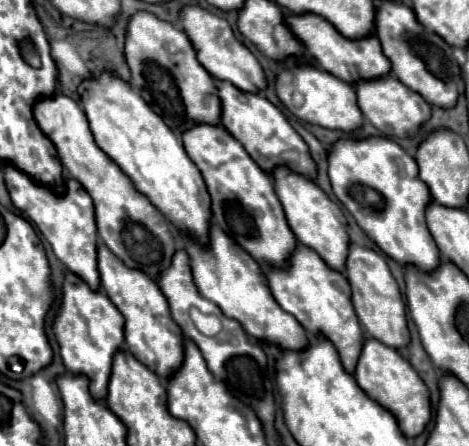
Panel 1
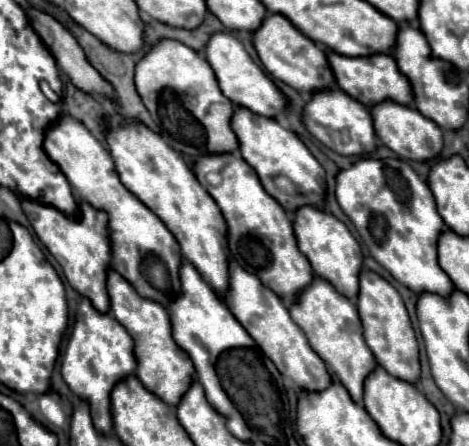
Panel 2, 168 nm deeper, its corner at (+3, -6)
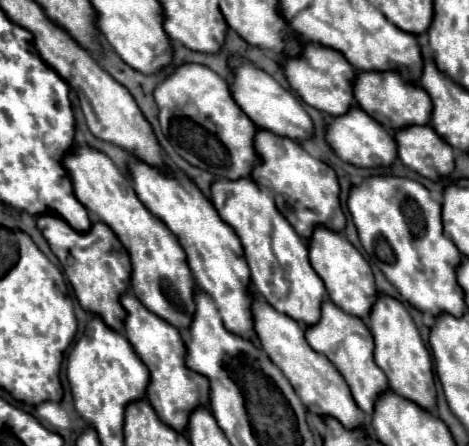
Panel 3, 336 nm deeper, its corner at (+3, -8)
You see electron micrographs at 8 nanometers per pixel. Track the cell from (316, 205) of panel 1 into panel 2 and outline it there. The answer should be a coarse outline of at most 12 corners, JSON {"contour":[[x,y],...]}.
{"contour":[[314,206],[294,210],[314,274],[356,300],[360,244]]}

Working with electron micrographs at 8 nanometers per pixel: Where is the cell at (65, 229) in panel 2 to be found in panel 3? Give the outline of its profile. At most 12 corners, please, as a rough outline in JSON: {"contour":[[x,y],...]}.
{"contour":[[38,216],[80,306],[122,332],[130,258],[106,224]]}

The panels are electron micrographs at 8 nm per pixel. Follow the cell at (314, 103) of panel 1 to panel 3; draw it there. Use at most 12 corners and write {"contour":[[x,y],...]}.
{"contour":[[360,108],[328,126],[326,140],[344,162],[390,168],[394,136]]}

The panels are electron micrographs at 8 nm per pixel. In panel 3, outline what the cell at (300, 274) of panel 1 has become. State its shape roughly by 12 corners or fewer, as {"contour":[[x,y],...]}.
{"contour":[[322,304],[306,340],[372,414],[388,378],[364,320]]}

